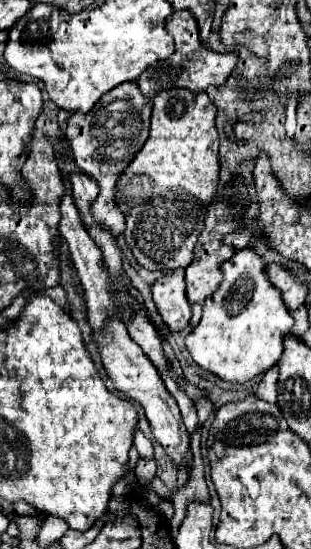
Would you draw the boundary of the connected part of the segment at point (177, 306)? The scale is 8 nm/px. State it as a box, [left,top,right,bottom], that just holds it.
[151,272,191,332]

